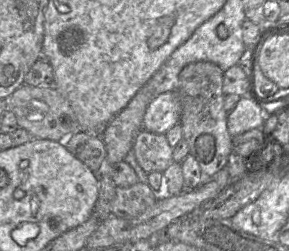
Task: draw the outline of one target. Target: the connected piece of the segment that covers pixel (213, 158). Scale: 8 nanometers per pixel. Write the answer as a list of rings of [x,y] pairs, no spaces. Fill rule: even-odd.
[[[208,61],[190,63],[179,75],[179,87],[176,92],[181,102],[180,124],[190,154],[200,165],[202,184],[212,180],[229,163],[233,152],[233,137],[227,126],[228,112],[224,108],[223,79],[224,71]]]

